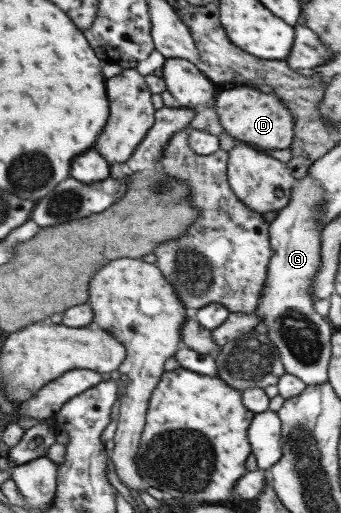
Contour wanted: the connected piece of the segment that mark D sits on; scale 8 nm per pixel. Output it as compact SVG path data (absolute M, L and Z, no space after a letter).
M236 85L232 89L220 91L214 97L214 112L223 132L236 143L248 145L250 148L287 149L292 143L294 120L280 99L272 94L259 93L256 87Z

